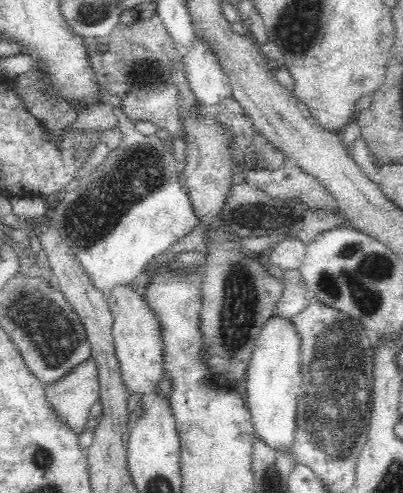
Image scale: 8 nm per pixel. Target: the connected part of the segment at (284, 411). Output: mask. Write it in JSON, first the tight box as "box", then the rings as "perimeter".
{"box":[243,314,301,456],"perimeter":[[[274,314],[260,329],[243,388],[257,438],[275,452],[287,456],[294,456],[296,428],[298,428],[296,427],[297,398],[301,386],[300,337],[296,333],[296,326]]]}

